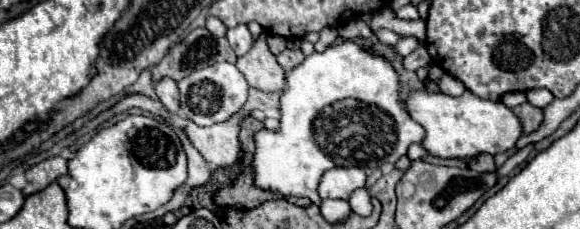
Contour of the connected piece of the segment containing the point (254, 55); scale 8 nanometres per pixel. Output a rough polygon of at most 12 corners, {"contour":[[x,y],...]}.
{"contour":[[265,32],[237,60],[251,88],[283,90],[289,74],[269,52]]}

